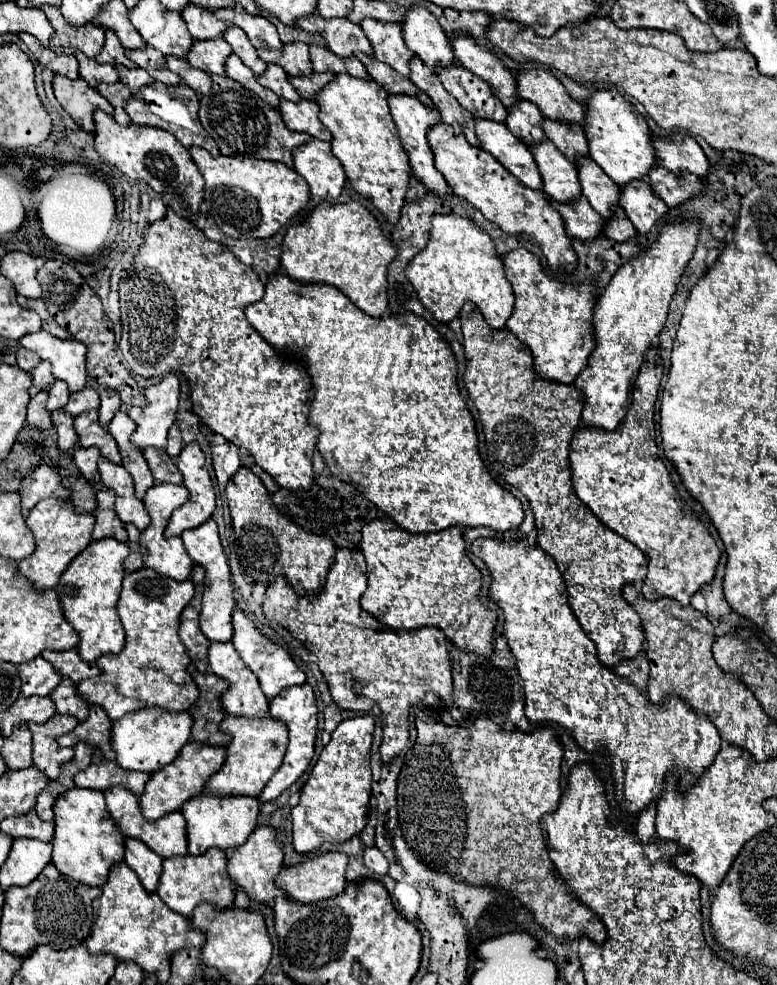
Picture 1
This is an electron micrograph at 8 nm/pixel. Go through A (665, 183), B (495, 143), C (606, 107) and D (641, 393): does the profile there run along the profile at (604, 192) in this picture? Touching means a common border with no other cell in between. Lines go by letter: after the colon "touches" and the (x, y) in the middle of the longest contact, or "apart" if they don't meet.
A: apart
B: apart
C: touches (603, 170)
D: apart

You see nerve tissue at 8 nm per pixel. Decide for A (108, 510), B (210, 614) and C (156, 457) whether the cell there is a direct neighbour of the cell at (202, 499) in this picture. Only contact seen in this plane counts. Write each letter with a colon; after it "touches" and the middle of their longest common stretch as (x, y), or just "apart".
A: apart
B: touches (195, 526)
C: touches (179, 471)

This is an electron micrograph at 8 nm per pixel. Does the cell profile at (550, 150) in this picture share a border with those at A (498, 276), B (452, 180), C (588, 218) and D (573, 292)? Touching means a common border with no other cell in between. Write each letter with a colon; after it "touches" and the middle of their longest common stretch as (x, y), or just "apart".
A: apart
B: touches (546, 193)
C: touches (565, 202)
D: apart

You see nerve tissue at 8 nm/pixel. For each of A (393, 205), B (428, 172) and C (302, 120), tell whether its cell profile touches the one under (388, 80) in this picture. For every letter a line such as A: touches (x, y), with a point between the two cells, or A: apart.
A: touches (379, 85)
B: touches (404, 94)
C: apart

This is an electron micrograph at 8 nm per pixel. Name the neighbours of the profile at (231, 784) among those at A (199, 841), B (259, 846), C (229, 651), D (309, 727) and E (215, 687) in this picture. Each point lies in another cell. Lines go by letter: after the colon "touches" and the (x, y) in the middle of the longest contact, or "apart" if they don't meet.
A: touches (230, 795)
B: apart
C: touches (246, 716)
D: touches (284, 753)
E: touches (224, 731)

